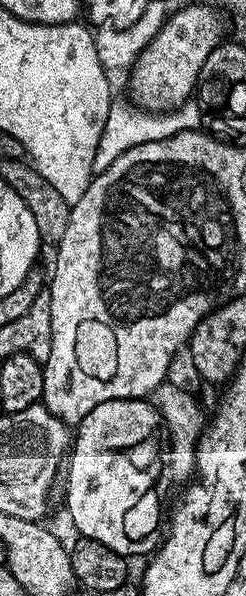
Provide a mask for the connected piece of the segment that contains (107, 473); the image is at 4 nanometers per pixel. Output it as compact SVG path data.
M114 397L106 403L98 403L94 411L85 415L79 425L74 429L74 444L70 449L70 456L66 461L66 473L68 469L68 517L72 520L72 525L77 529L80 537L89 537L106 547L110 547L116 553L121 553L125 559L133 559L139 553L151 554L157 548L158 536L156 528L160 525L160 493L152 489L152 476L156 473L156 456L162 453L162 422L160 414L156 412L155 405L144 399L133 399L130 397Z

